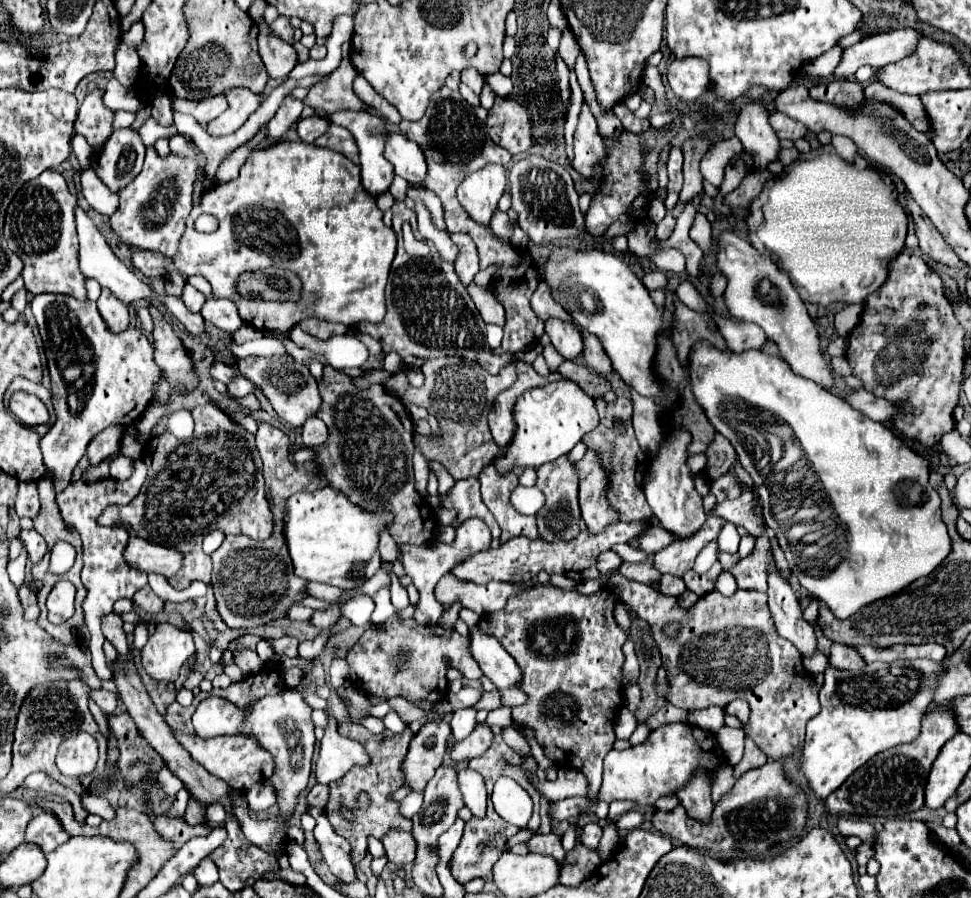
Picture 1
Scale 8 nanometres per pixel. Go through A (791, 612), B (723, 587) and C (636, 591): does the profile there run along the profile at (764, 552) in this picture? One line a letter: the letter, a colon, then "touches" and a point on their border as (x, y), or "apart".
A: touches (767, 576)
B: touches (734, 578)
C: touches (751, 589)

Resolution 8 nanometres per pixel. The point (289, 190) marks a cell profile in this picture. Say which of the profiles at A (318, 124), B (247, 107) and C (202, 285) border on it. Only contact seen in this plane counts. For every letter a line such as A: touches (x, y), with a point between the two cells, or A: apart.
A: touches (306, 142)
B: apart
C: touches (206, 280)

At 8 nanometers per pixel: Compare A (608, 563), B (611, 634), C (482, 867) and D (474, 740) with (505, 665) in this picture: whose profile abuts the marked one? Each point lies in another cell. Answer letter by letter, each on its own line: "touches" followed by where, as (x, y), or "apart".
A: apart
B: touches (504, 650)
C: apart
D: apart

